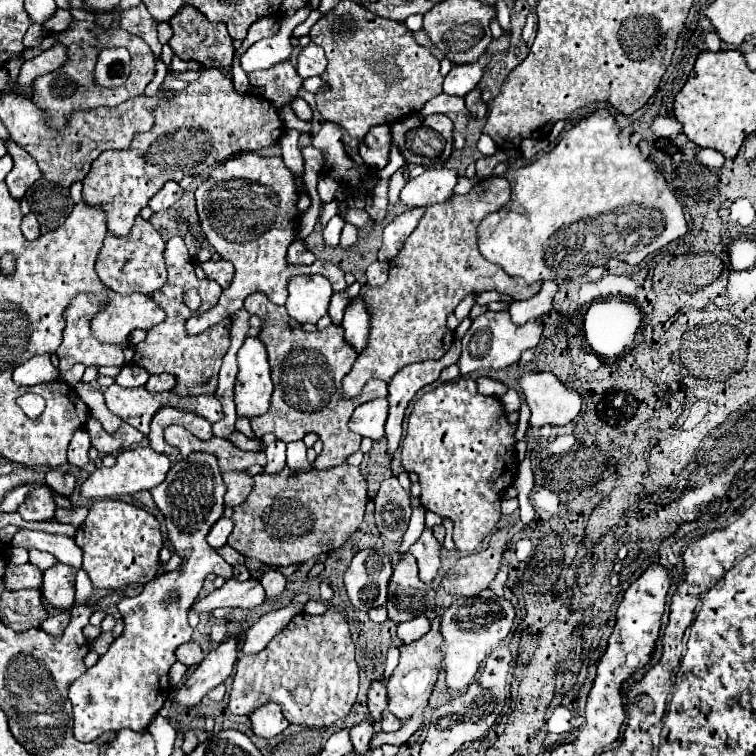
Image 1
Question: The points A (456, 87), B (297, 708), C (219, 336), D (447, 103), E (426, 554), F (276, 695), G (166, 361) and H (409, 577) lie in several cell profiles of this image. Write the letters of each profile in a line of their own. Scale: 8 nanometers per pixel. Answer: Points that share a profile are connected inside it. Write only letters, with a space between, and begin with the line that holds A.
A
B F
C G
D
E
H

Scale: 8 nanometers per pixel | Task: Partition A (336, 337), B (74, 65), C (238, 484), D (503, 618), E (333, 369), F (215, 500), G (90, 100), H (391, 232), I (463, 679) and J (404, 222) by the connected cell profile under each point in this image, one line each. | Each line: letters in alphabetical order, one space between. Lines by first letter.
A E
B G
C
D I
F
H J

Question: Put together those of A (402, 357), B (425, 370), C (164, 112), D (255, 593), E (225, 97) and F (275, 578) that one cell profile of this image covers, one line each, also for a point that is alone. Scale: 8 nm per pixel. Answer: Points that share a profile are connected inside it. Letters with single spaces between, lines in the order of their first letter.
A
B
C E
D
F

